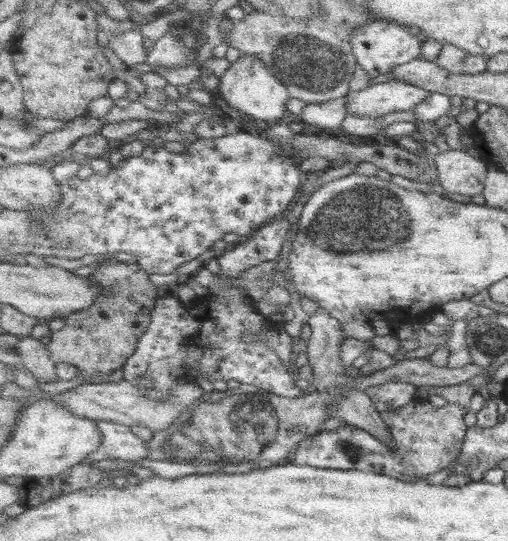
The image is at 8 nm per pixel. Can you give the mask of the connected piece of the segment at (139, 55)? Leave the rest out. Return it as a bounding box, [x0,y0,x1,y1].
[105,28,149,68]

